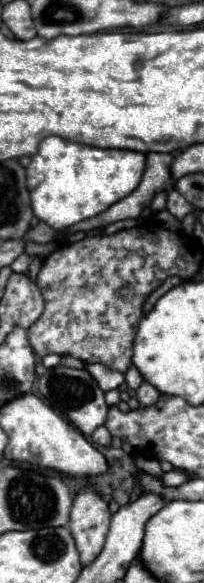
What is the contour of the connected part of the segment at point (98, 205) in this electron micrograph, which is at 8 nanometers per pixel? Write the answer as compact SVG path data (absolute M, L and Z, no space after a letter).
M48 136L40 142L38 154L26 168L28 190L34 216L48 222L52 230L64 234L80 220L94 218L108 206L126 198L142 180L146 154L134 150L104 150L72 142L60 136Z

